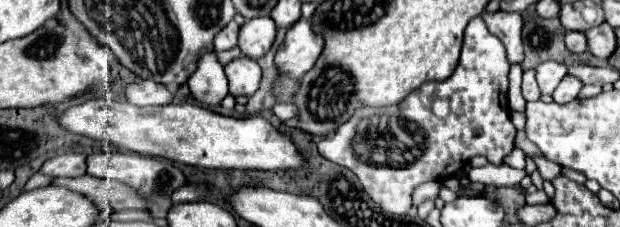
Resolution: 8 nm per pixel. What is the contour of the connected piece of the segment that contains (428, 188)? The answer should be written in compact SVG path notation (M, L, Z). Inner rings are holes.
M424 182L424 184L420 184L420 186L416 186L414 188L414 192L412 192L412 202L414 202L414 206L418 206L420 202L424 202L424 200L434 200L436 196L438 196L438 190L440 190L440 182Z

